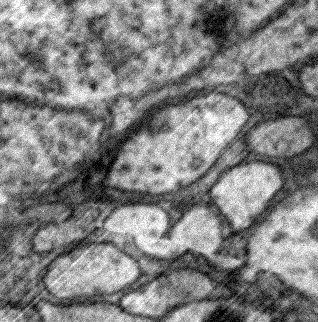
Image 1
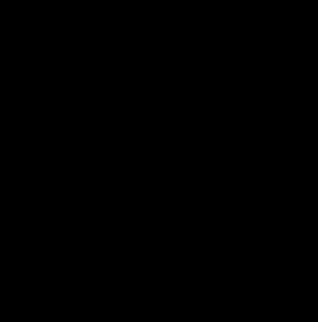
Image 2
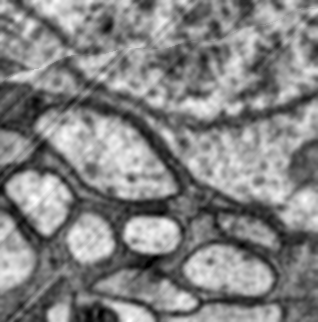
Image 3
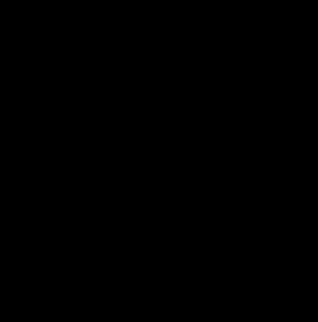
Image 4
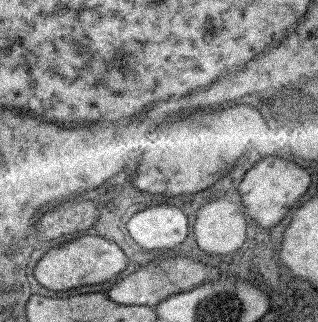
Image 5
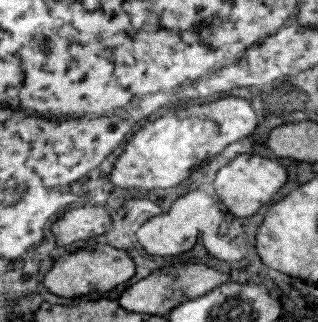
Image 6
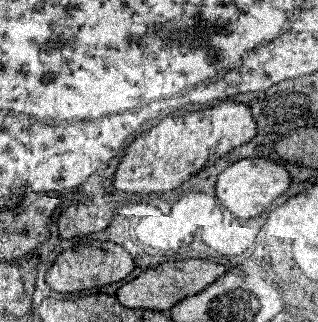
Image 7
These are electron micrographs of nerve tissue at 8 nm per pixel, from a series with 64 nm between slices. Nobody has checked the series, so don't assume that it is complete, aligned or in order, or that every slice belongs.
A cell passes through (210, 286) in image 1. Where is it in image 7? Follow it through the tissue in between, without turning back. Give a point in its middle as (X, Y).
(159, 288)

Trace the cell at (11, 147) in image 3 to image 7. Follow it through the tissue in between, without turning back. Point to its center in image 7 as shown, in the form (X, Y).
(309, 148)

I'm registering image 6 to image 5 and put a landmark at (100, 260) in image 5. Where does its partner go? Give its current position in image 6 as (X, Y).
(110, 267)

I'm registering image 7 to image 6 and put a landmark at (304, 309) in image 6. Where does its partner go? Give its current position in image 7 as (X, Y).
(304, 305)

